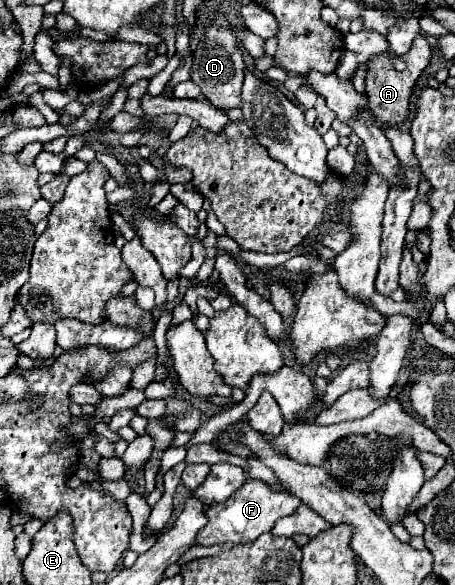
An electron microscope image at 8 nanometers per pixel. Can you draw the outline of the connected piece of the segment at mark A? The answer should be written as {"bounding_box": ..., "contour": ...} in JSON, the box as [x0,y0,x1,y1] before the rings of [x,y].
{"bounding_box":[366,34,432,126],"contour":[[[420,34],[414,40],[412,48],[404,54],[404,60],[406,60],[408,66],[402,72],[392,68],[386,54],[376,54],[370,60],[368,78],[366,78],[366,94],[368,94],[368,110],[372,112],[372,116],[378,124],[382,124],[382,126],[402,126],[408,120],[408,116],[410,116],[410,96],[412,96],[412,90],[414,90],[418,78],[422,76],[424,68],[430,62],[430,52],[432,52],[430,44]]]}

